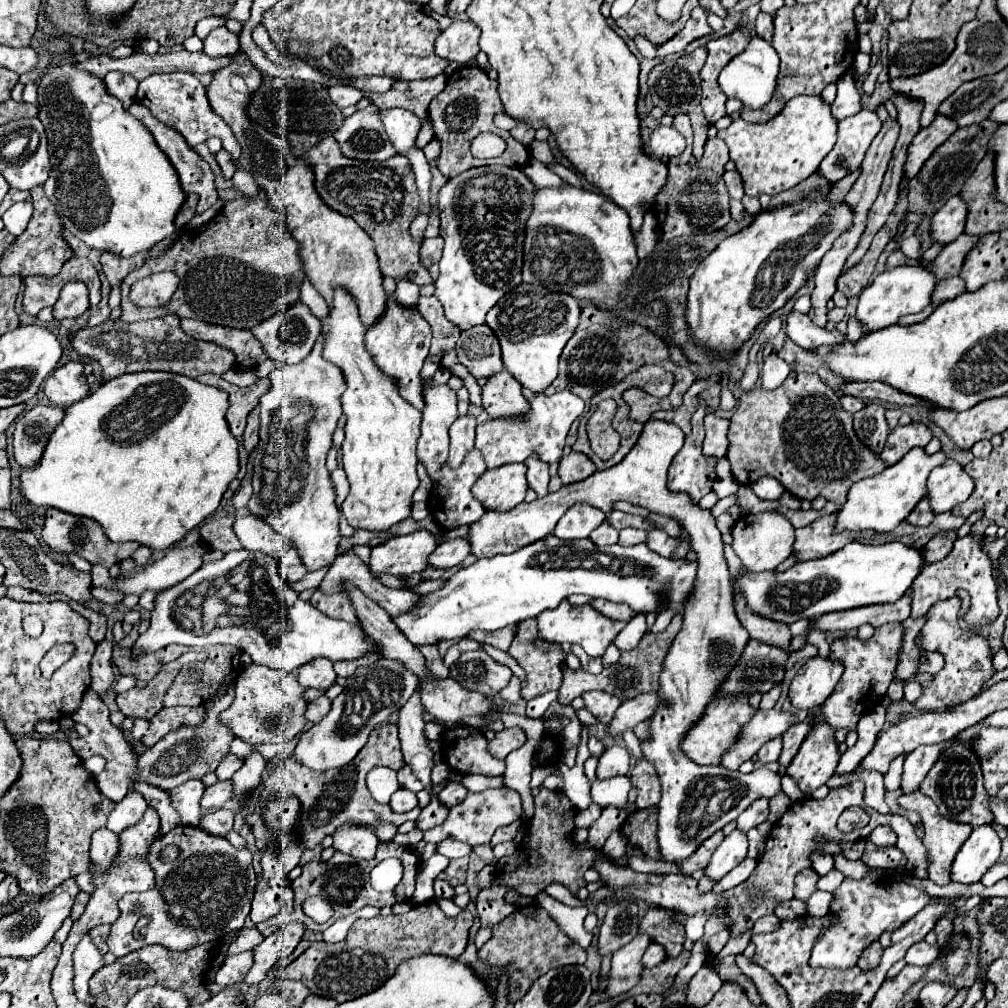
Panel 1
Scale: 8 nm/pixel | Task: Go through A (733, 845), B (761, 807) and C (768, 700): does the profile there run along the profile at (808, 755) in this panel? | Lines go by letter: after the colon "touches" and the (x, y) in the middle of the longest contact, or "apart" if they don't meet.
A: apart
B: apart
C: apart

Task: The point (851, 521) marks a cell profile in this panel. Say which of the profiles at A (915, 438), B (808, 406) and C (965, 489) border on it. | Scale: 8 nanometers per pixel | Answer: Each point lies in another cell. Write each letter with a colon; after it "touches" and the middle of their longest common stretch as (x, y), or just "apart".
A: touches (905, 454)
B: touches (858, 481)
C: touches (930, 475)

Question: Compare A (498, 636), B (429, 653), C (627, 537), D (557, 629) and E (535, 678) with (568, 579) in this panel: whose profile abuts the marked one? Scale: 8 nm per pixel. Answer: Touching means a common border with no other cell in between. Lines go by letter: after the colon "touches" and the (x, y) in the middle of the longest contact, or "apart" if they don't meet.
A: touches (493, 630)
B: touches (429, 644)
C: touches (630, 545)
D: touches (550, 608)
E: touches (526, 619)

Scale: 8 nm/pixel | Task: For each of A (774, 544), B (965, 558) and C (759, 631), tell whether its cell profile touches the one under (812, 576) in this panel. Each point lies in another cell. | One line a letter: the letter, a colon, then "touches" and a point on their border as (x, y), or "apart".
A: touches (758, 571)
B: touches (917, 575)
C: touches (757, 613)

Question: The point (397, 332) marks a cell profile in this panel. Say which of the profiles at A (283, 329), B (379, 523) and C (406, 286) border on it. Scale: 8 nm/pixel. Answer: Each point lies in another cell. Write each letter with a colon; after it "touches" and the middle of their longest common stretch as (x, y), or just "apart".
A: apart
B: touches (387, 374)
C: touches (401, 303)

